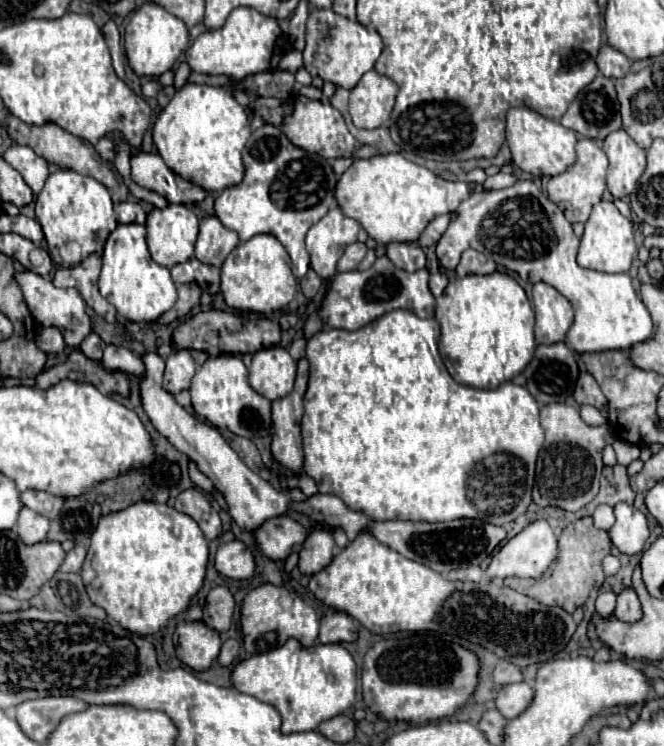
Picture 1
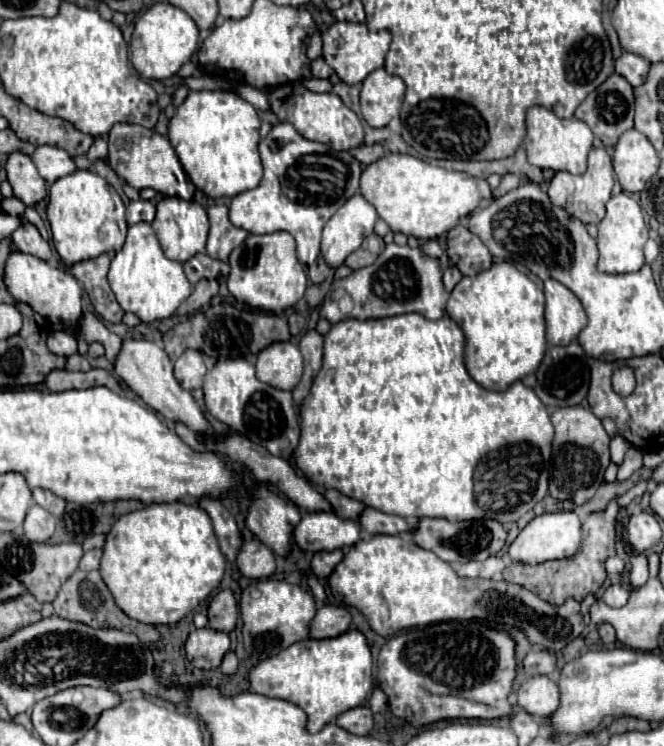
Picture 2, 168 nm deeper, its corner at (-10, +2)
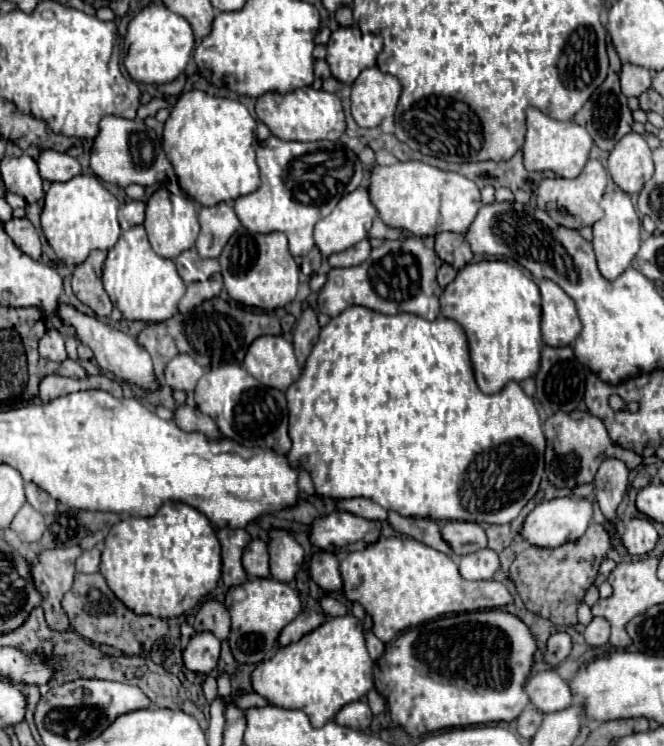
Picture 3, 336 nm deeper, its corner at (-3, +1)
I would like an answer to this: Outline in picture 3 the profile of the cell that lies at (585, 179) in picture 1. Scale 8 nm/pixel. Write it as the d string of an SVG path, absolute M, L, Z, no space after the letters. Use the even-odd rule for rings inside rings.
M588 160L578 178L572 178L572 180L544 178L542 184L536 188L536 204L538 208L546 210L560 226L580 230L584 226L592 226L604 216L604 212L600 210L600 200L602 200L606 182L608 182L608 176L604 166L598 160Z

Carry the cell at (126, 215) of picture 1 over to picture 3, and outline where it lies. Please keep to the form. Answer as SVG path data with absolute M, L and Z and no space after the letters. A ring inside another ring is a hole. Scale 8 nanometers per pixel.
M130 200L126 202L120 212L118 212L118 218L120 218L120 228L122 230L128 230L136 224L142 224L144 222L144 208L146 204L142 200Z

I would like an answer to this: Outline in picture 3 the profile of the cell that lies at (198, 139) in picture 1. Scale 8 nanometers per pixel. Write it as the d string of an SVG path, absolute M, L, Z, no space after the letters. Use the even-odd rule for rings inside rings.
M202 90L184 92L174 104L170 118L164 124L162 148L176 164L180 188L202 206L216 206L218 202L232 202L260 186L254 140L256 120L244 104L230 98L210 96Z

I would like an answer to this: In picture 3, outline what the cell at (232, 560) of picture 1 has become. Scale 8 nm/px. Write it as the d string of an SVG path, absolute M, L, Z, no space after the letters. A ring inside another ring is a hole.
M252 540L244 550L244 570L250 578L266 578L268 576L268 550L266 542Z

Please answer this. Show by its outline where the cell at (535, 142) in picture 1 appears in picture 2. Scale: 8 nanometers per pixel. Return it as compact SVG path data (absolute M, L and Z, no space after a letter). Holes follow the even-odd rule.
M535 105L527 111L527 137L525 137L525 151L531 165L539 169L553 169L553 171L567 171L573 175L583 175L587 169L587 153L593 147L593 131L587 123L579 119L559 119L553 111Z

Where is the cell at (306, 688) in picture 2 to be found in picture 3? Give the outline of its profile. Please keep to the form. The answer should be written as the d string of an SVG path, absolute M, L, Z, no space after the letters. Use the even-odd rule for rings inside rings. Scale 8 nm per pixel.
M352 616L328 618L320 628L292 646L280 646L252 672L252 688L280 708L302 710L314 728L324 726L348 702L356 702L374 686L372 658L368 656L360 622Z

